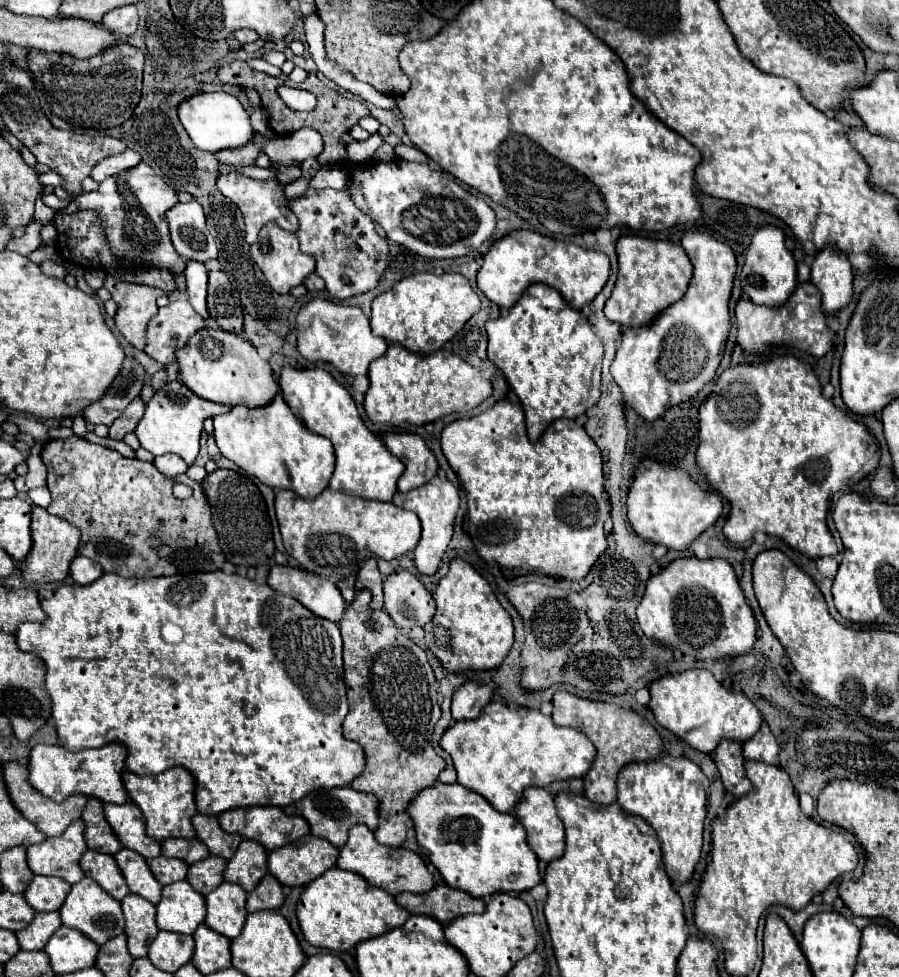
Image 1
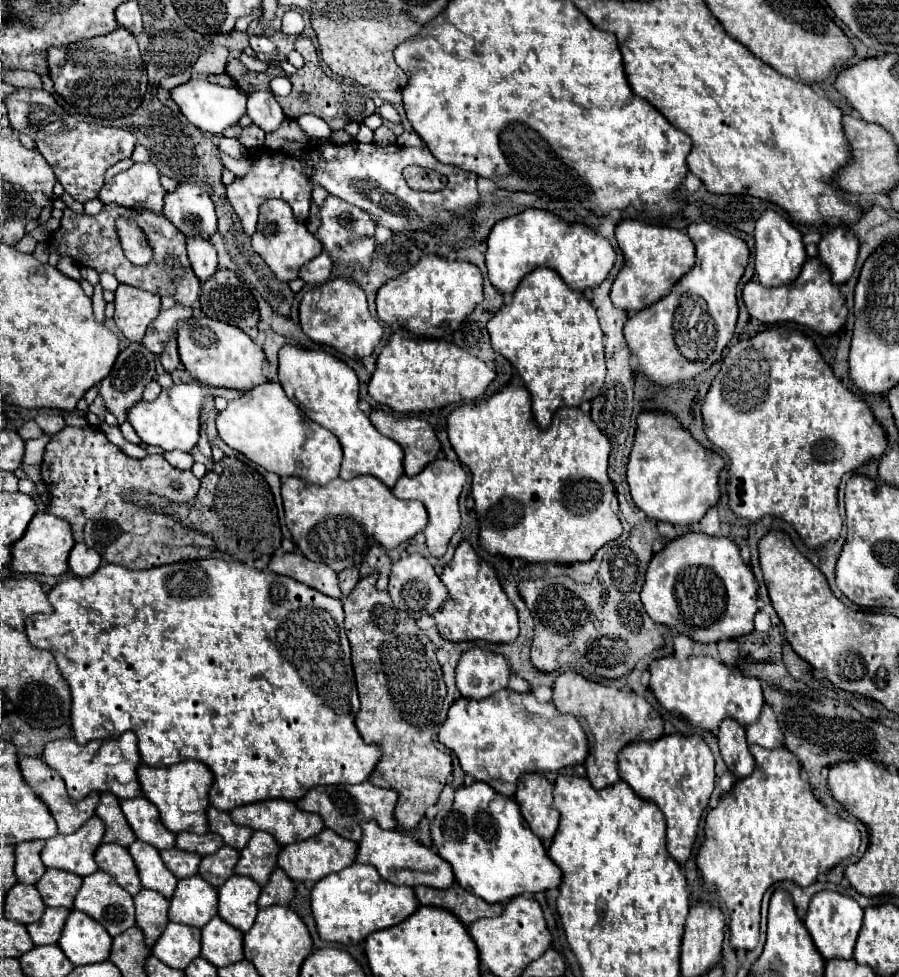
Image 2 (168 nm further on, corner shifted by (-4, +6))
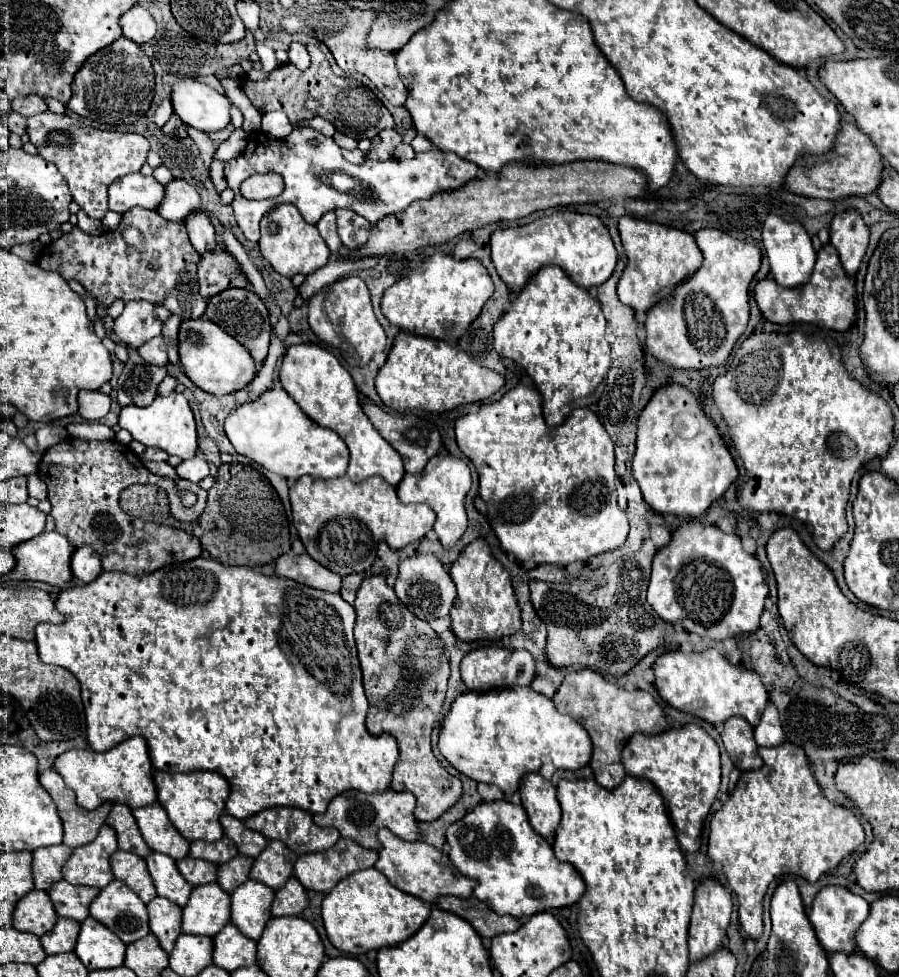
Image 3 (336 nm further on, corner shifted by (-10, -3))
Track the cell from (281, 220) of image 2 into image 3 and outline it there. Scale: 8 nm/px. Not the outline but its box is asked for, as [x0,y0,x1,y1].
[258,203,330,277]

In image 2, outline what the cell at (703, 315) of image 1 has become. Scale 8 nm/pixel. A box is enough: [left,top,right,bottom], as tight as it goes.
[624,222,750,386]

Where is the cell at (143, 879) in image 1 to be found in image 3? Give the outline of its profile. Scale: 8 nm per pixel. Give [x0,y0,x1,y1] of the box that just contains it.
[144,853,192,907]

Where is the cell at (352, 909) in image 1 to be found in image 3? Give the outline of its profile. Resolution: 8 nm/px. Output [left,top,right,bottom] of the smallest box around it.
[322,867,432,955]

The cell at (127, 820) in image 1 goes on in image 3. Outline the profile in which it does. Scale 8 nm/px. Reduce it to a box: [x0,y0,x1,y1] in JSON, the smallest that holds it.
[132,803,190,859]

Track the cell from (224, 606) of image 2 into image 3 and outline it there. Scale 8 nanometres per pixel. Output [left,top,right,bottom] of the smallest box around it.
[36,557,398,821]

